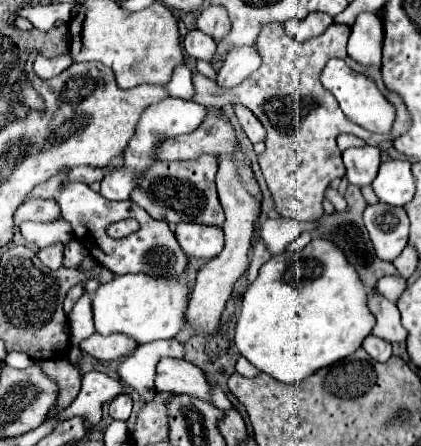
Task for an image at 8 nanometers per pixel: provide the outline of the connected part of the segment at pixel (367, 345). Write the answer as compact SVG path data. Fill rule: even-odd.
M367 335L363 345L361 345L375 361L387 361L391 357L391 343L375 337L375 335Z

